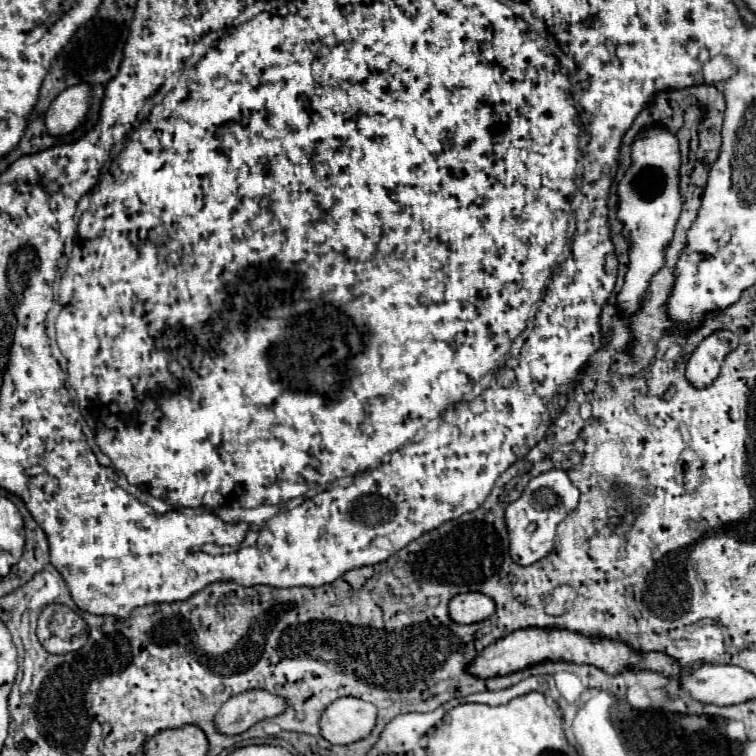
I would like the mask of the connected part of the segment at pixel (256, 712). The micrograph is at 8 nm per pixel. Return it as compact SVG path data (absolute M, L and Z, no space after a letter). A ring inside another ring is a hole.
M253 689L231 697L215 715L215 727L221 735L241 735L255 723L285 711L285 699L263 689Z

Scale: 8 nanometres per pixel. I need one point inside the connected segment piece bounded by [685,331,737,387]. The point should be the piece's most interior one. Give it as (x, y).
(705, 364)

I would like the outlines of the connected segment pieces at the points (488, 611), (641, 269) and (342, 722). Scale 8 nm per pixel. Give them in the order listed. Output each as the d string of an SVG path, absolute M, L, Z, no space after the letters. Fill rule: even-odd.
M463 593L449 601L449 615L455 623L479 623L493 615L495 603L483 593Z
M651 127L633 143L633 165L627 169L619 183L619 211L617 217L623 221L623 235L631 241L629 271L625 285L617 295L617 305L625 315L635 313L649 287L649 279L663 267L663 251L673 239L673 229L681 213L679 197L679 147L677 137L663 129Z
M355 697L335 699L321 713L321 737L333 745L349 745L367 737L375 725L377 709Z

